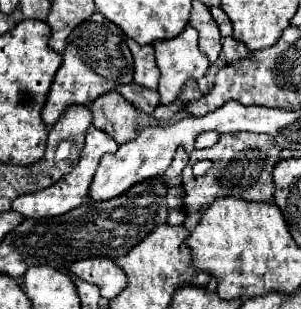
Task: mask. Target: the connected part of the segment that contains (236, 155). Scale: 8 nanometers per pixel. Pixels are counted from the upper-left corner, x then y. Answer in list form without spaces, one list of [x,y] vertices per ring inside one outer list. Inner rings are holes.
[[[251,132],[221,134],[215,146],[193,150],[189,156],[187,168],[182,172],[185,210],[195,212],[203,206],[209,206],[213,198],[221,198],[221,196],[237,196],[243,200],[269,200],[273,196],[271,172],[275,168],[275,162],[279,160],[279,152],[281,148],[273,138],[269,138],[267,134],[251,134]],[[199,160],[213,160],[211,174],[193,176],[191,168]]]

